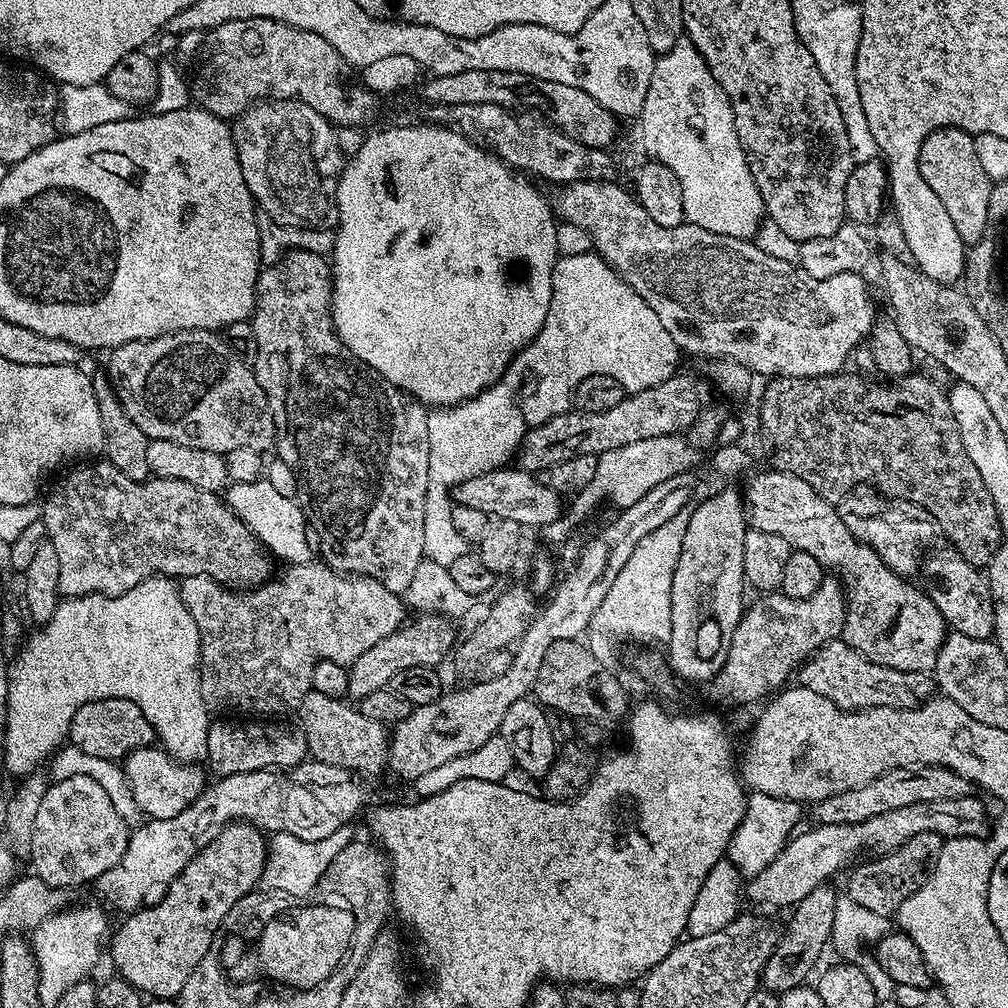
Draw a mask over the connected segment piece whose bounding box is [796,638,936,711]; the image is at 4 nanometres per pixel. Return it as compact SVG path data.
M843 638L831 640L809 656L796 674L801 687L829 698L840 709L860 711L872 708L910 709L919 707L936 690L935 679L927 672L894 670L855 651Z

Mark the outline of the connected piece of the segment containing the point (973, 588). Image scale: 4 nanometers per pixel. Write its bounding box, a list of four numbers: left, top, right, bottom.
[926,554,996,641]

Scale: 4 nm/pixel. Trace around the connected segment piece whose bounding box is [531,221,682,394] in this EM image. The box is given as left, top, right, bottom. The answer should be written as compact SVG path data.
M563 221L557 225L555 244L556 251L561 258L557 259L556 265L554 266L550 310L546 314L546 322L542 322L542 330L538 330L538 334L534 337L531 344L540 344L540 348L544 348L544 360L552 360L552 364L568 364L569 392L566 392L566 394L573 394L580 383L591 376L613 376L613 378L623 386L625 393L631 394L638 390L650 390L650 386L658 386L658 382L666 382L672 376L677 375L679 368L676 367L680 364L682 353L678 345L674 342L674 338L670 338L670 334L666 334L666 326L662 326L662 322L658 319L658 314L654 314L654 310L650 310L650 306L647 302L644 301L644 299L641 298L641 296L639 296L639 294L637 294L637 292L634 291L632 287L601 258L601 256L596 255L595 251L591 250L592 239L589 238L587 230L580 226L574 226L573 223L568 221Z

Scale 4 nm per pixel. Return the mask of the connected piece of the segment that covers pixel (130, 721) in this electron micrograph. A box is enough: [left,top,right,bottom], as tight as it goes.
[68,698,156,762]

